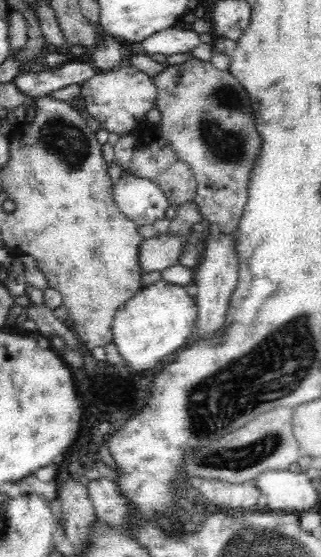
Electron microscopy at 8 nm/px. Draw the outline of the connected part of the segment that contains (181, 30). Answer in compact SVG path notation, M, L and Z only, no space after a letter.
M186 21L146 37L141 41L141 47L149 56L155 53L163 53L167 56L190 52L200 43L199 33L194 31Z

